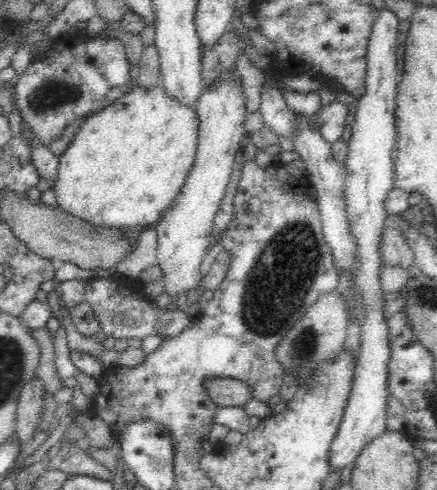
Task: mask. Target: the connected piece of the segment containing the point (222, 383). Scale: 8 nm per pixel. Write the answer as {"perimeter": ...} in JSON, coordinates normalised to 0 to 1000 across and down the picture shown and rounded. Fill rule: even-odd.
{"perimeter":[[[481,771],[465,786],[483,816],[499,831],[549,831],[574,810],[574,794],[561,778],[531,771]]]}

